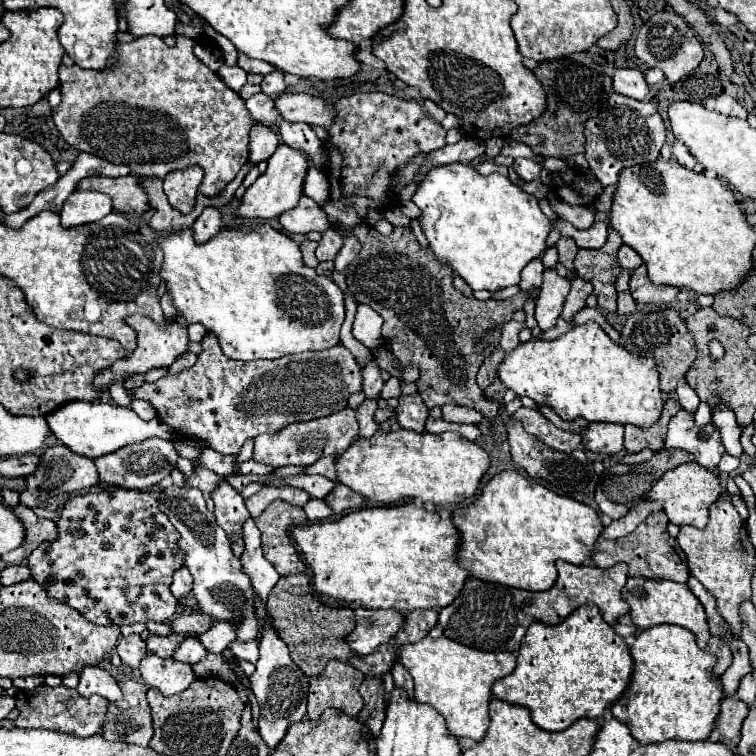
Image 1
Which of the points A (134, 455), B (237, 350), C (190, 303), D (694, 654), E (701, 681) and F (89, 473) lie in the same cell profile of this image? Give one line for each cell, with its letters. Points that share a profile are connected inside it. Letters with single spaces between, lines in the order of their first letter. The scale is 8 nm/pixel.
A
B C
D E
F

